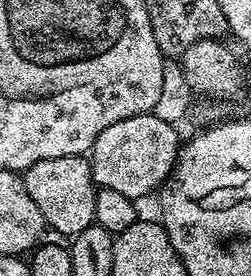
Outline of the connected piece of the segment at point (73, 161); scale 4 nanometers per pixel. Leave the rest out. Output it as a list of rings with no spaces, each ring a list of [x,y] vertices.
[[[85,155],[40,159],[24,171],[23,178],[27,193],[31,193],[31,201],[35,201],[39,213],[43,213],[45,226],[50,232],[58,231],[61,235],[72,237],[94,226],[98,188],[94,184],[89,160]]]

